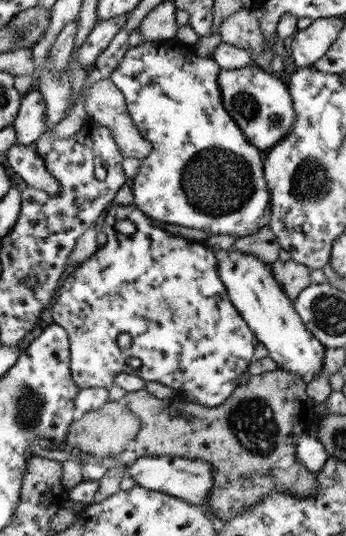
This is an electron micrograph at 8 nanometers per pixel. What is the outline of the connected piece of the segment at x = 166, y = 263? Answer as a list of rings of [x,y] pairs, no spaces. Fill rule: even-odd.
[[[134,202],[128,205],[113,205],[105,216],[102,231],[107,236],[105,244],[101,248],[99,247],[84,263],[70,269],[67,277],[63,280],[63,284],[54,290],[52,297],[51,316],[53,316],[53,322],[67,330],[69,336],[70,372],[75,384],[80,389],[109,389],[114,385],[115,376],[124,372],[139,377],[146,382],[161,382],[165,386],[182,391],[191,400],[191,403],[201,404],[201,406],[207,406],[207,408],[223,404],[233,394],[233,390],[238,385],[237,378],[239,374],[247,371],[250,361],[254,359],[255,345],[257,345],[258,340],[251,327],[245,323],[241,313],[231,303],[227,287],[225,287],[225,283],[221,281],[221,277],[217,273],[217,255],[203,242],[189,240],[152,225],[149,216],[141,212]],[[125,218],[132,220],[136,226],[136,232],[132,236],[125,235],[115,228],[115,223],[119,220],[125,220]],[[119,334],[129,334],[131,336],[129,348],[119,347],[117,343]]]

